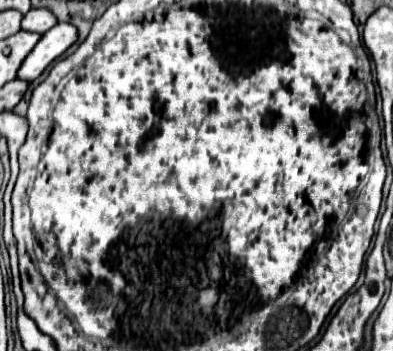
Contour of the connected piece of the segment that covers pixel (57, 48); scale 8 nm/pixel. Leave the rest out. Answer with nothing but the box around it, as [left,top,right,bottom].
[18,22,78,80]

